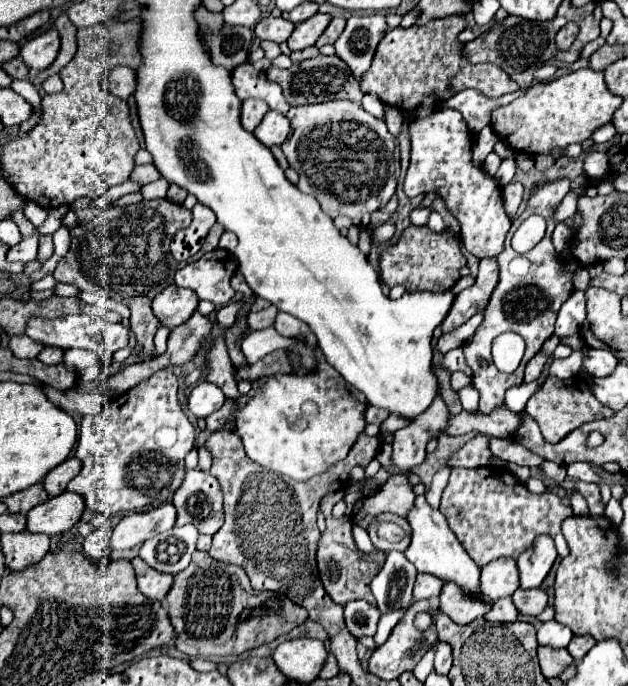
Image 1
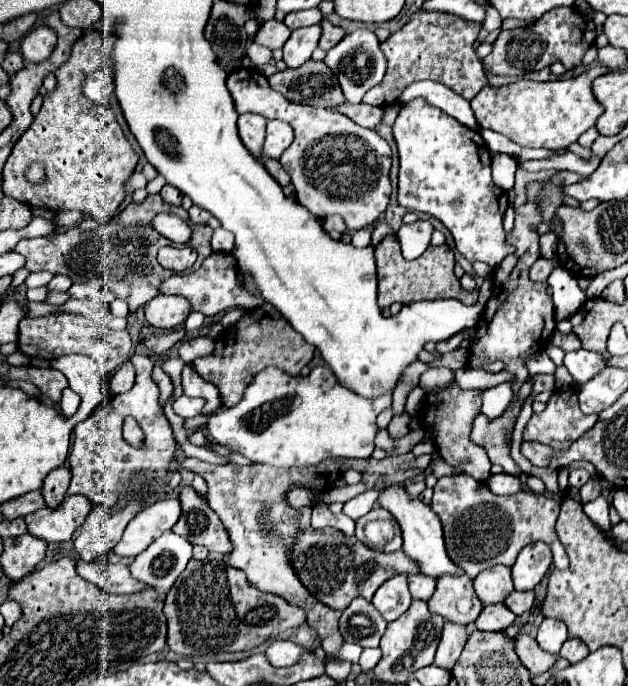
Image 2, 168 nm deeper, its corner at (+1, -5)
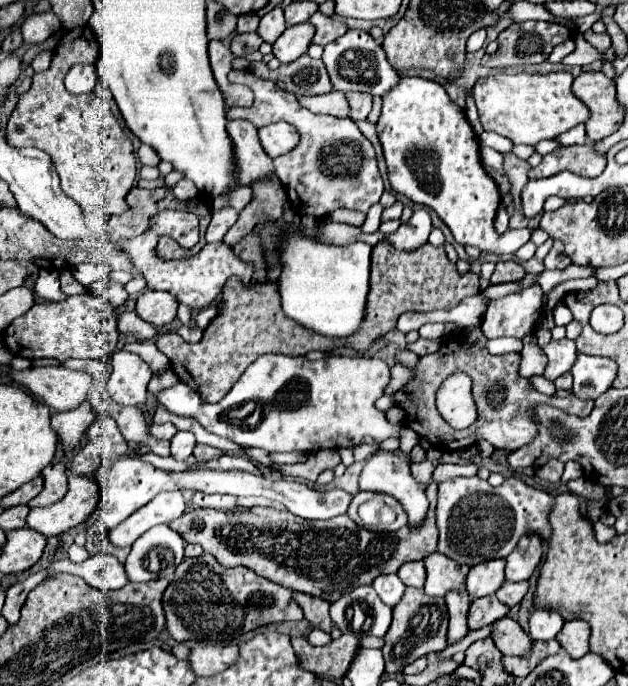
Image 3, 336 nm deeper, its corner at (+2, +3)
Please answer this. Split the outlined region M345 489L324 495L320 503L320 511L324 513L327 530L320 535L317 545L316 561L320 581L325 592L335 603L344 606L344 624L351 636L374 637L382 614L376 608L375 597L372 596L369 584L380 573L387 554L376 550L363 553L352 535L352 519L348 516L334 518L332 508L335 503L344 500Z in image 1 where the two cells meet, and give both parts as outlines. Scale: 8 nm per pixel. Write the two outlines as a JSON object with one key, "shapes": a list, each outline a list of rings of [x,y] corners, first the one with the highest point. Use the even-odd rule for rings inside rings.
{"shapes":[[[[345,489],[334,491],[324,495],[320,503],[320,511],[324,513],[327,530],[320,535],[317,545],[316,561],[320,581],[325,592],[335,603],[345,606],[350,601],[363,599],[376,605],[375,597],[372,596],[369,584],[380,573],[387,554],[376,550],[371,553],[363,553],[357,545],[352,535],[352,519],[348,516],[334,518],[332,508],[335,503],[344,500]]],[[[363,599],[350,601],[344,606],[344,624],[351,636],[358,640],[363,636],[373,638],[381,617],[376,605]]]]}

